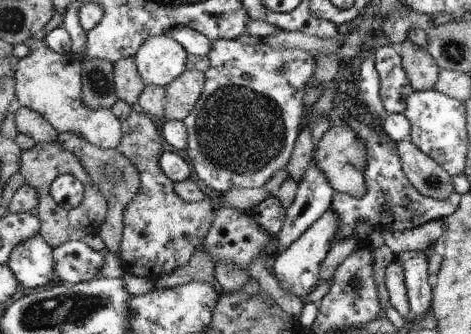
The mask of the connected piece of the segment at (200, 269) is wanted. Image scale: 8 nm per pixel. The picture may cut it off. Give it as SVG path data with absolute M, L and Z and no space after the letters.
M201 247L193 254L193 258L189 260L186 267L180 267L174 272L164 273L155 278L155 287L157 290L167 290L167 288L189 284L189 282L215 283L214 266L213 260Z

